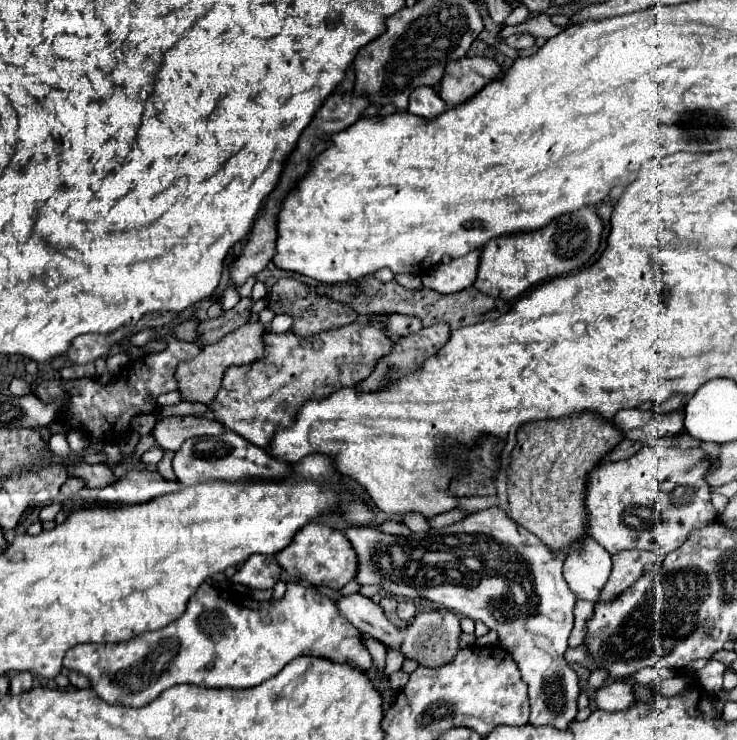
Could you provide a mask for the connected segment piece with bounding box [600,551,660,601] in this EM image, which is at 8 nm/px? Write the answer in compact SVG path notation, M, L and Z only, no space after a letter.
M618 551L612 555L612 561L612 573L600 591L600 601L610 601L626 591L636 579L644 575L646 565L660 563L660 555L652 551Z

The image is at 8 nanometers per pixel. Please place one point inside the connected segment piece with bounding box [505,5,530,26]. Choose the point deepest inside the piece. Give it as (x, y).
(518, 15)

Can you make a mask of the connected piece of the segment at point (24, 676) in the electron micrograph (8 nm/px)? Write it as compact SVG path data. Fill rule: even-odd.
M14 673L10 679L10 695L20 695L32 689L32 675L30 673Z

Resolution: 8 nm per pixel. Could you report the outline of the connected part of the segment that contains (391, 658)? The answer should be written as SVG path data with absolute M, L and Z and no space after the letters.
M386 647L386 675L392 675L394 671L402 669L402 663L404 663L404 653L400 649L392 649L392 647Z

